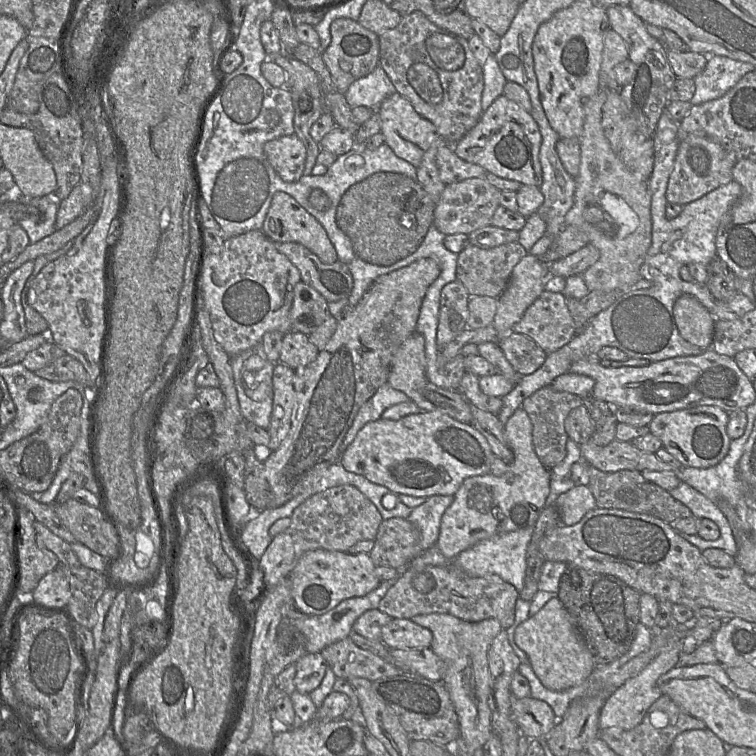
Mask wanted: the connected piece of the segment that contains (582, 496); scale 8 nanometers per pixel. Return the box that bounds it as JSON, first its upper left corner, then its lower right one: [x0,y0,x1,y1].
[555,485,596,526]

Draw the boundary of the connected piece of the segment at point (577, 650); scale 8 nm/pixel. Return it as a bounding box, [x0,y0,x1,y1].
[514,598,595,691]

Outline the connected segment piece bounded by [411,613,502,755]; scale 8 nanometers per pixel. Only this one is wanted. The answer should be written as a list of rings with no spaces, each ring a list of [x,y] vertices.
[[[444,613],[416,615],[411,620],[428,628],[433,634],[430,648],[445,663],[442,682],[450,693],[460,724],[460,737],[465,742],[469,755],[477,748],[481,748],[493,734],[488,704],[490,693],[488,650],[502,629],[501,624],[495,618],[468,622]]]

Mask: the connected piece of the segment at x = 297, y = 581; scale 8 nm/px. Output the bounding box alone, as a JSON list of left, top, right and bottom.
[289,549,380,615]

